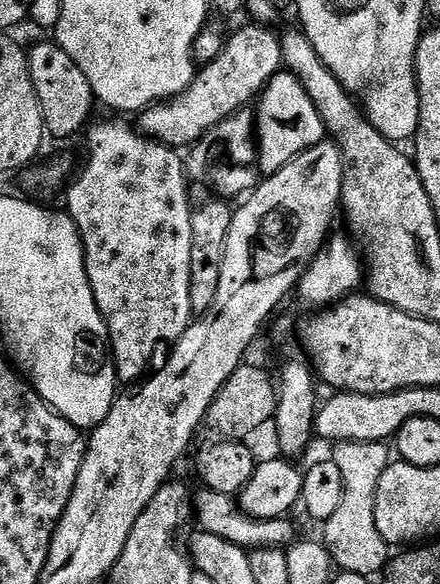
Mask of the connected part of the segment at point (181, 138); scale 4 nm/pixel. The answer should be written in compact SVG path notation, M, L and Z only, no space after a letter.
M257 22L247 23L247 28L242 28L234 37L227 39L222 45L222 53L209 61L205 66L197 69L193 82L169 100L159 100L158 103L142 109L137 117L136 124L143 136L158 140L161 144L169 144L175 150L185 149L187 146L197 142L212 126L224 122L224 118L241 112L247 107L246 104L255 99L266 87L266 83L278 72L283 71L282 41L279 33L273 27Z

